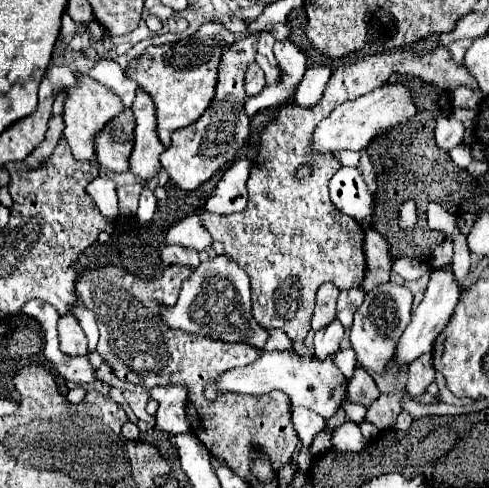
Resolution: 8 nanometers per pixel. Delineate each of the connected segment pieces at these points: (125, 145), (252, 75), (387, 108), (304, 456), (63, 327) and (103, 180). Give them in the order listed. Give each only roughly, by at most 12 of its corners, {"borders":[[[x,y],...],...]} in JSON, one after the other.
{"borders":[[[125,109],[95,139],[103,171],[129,171],[135,117]],[[257,63],[245,71],[245,93],[257,95],[265,75]],[[407,85],[345,101],[315,129],[313,149],[363,151],[413,117]],[[293,407],[293,425],[301,439],[299,469],[309,471],[311,443],[327,429],[315,411]],[[73,315],[59,319],[65,355],[87,355],[87,337]],[[101,175],[89,193],[109,223],[119,215],[115,183]]]}

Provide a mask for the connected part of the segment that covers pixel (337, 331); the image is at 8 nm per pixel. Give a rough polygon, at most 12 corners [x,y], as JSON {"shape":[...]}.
{"shape":[[339,321],[315,333],[315,357],[339,351],[343,327]]}

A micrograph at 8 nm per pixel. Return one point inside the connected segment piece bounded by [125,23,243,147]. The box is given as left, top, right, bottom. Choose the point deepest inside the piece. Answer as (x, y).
(181, 77)

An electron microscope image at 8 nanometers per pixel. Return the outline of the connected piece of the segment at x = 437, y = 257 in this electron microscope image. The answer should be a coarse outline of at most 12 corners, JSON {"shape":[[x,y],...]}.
{"shape":[[444,241],[434,250],[430,264],[451,271],[454,248]]}

